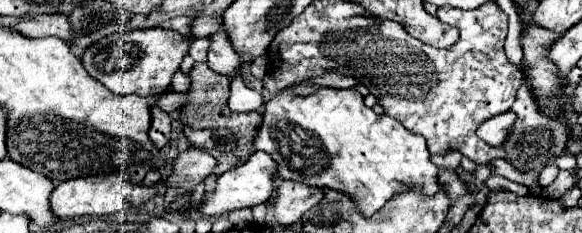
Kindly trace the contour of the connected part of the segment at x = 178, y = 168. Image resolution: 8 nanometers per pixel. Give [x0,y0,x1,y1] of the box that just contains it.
[168,148,218,192]

